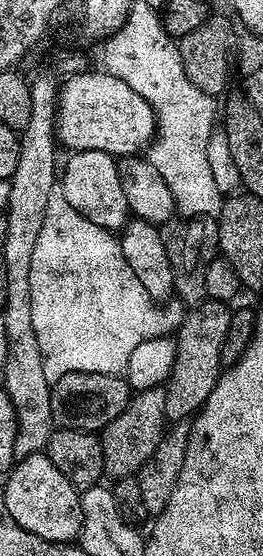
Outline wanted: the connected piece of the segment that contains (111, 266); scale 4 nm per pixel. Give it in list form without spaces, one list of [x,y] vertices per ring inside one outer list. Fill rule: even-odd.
[[[55,188],[48,197],[44,222],[32,253],[30,282],[31,300],[48,300],[48,308],[58,318],[60,342],[64,340],[66,356],[62,368],[78,368],[78,372],[121,375],[138,344],[153,337],[173,335],[184,317],[183,303],[170,300],[162,305],[144,292],[144,284],[140,284],[140,280],[136,280],[126,267],[121,241],[111,231],[100,228],[100,224],[92,224],[92,220],[77,214],[72,204],[64,200],[64,192],[60,188]]]

